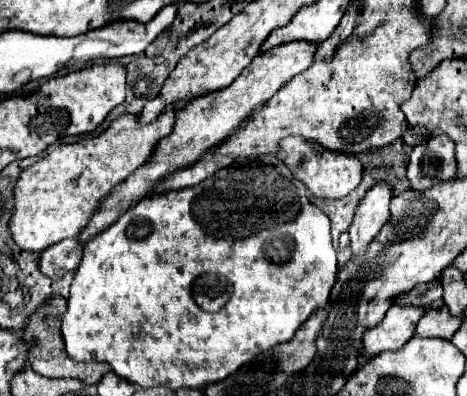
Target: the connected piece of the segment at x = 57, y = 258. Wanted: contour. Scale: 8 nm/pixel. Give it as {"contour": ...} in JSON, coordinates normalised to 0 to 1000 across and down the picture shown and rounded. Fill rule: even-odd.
{"contour":[[[139,604],[88,639],[88,689],[105,694],[105,705],[131,705],[139,689],[161,684],[173,659],[178,624],[165,604]]]}

